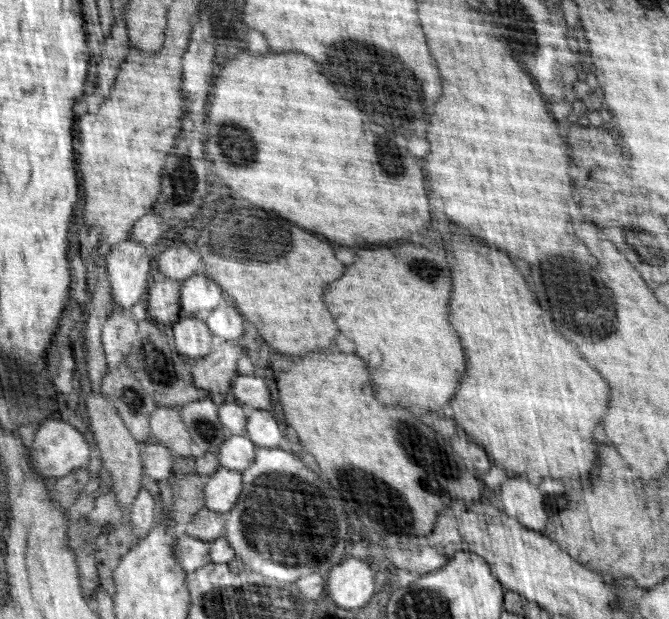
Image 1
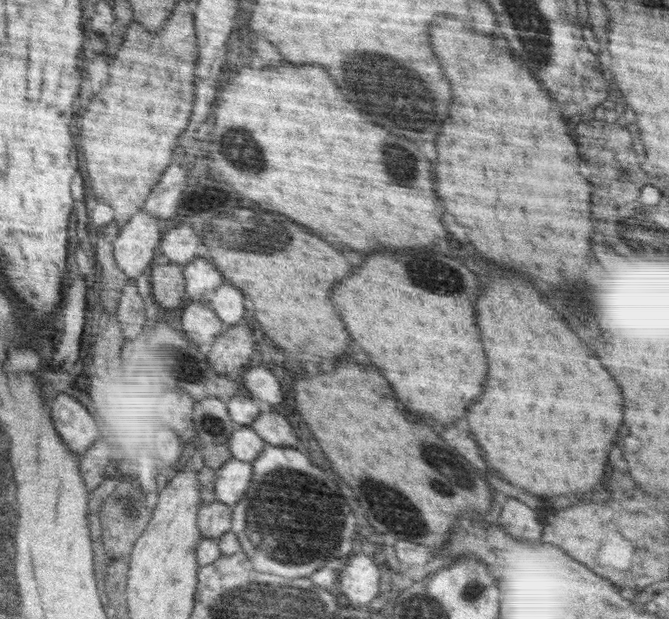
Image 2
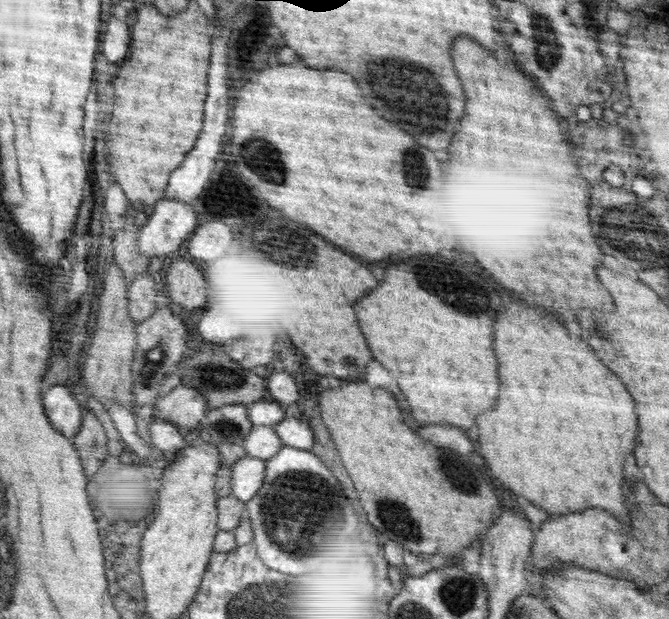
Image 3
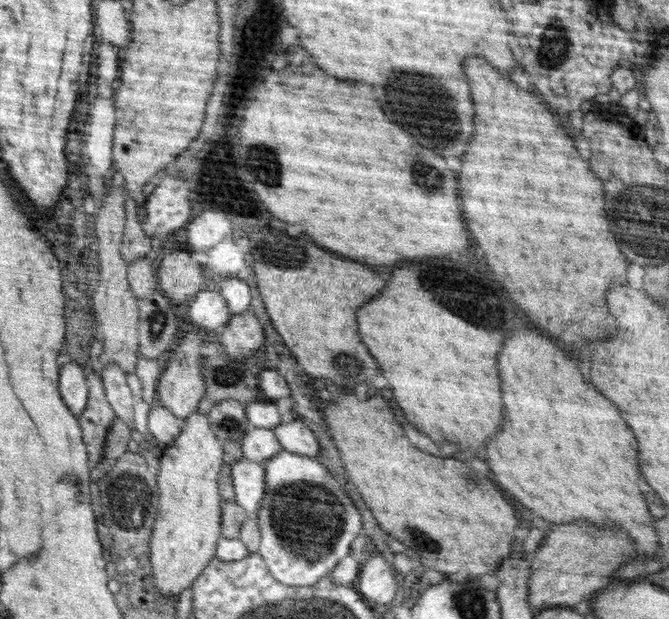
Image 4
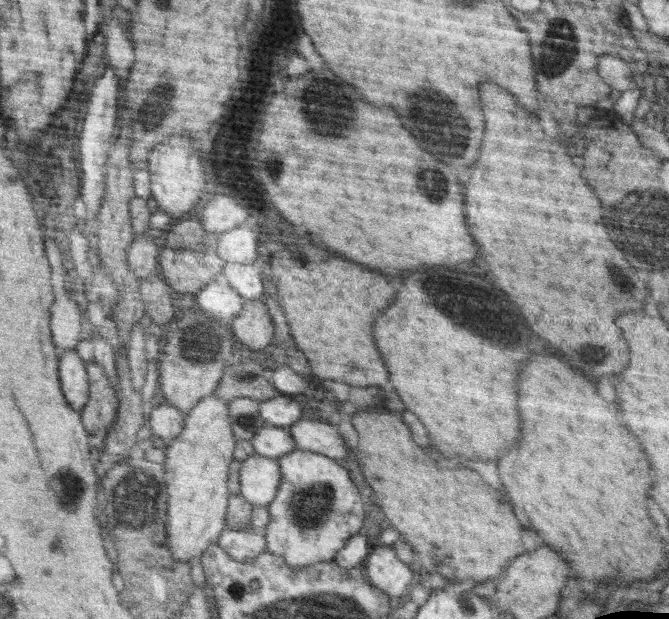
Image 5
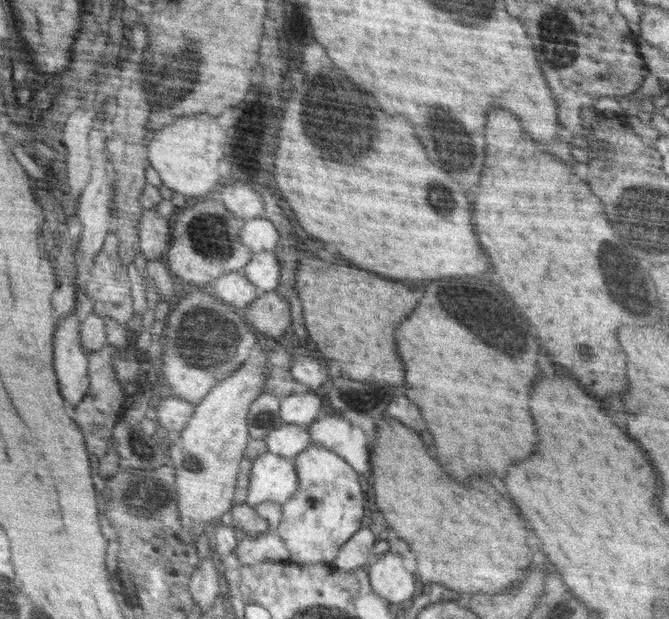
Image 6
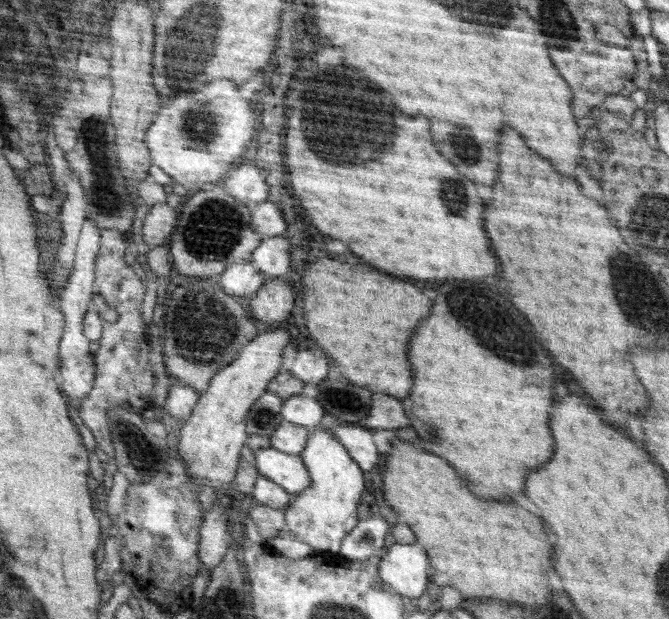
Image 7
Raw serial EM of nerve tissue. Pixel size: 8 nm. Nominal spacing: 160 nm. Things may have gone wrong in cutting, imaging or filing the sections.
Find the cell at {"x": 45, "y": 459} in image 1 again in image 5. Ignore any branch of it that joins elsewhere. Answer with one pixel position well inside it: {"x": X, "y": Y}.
{"x": 75, "y": 379}

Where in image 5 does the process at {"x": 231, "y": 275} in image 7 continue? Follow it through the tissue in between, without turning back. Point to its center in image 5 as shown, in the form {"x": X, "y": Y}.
{"x": 219, "y": 300}

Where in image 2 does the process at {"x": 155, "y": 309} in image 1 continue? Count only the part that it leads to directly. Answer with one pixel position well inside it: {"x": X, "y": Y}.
{"x": 168, "y": 283}

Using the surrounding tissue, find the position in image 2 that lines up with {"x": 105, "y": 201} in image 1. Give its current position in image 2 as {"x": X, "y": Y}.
{"x": 101, "y": 198}

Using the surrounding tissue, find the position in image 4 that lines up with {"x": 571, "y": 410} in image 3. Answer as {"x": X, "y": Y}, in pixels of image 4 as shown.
{"x": 562, "y": 418}

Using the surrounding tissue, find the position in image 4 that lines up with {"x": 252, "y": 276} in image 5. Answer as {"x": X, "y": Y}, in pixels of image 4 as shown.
{"x": 248, "y": 276}

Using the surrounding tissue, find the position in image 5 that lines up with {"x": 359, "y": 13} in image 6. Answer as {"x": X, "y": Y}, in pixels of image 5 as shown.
{"x": 361, "y": 10}

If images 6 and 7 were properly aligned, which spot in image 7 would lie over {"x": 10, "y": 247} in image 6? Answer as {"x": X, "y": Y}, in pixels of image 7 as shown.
{"x": 12, "y": 255}

